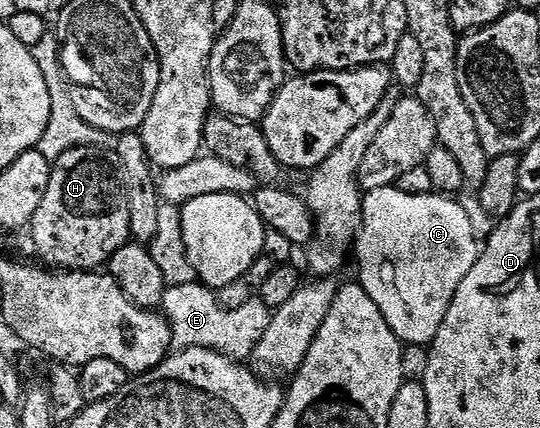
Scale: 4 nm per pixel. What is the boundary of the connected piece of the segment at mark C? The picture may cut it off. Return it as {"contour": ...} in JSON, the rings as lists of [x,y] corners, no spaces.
{"contour":[[[397,185],[373,188],[363,196],[362,227],[356,241],[358,284],[377,304],[385,321],[404,344],[426,345],[435,340],[455,298],[457,287],[476,265],[481,243],[473,235],[469,216],[458,200],[434,192],[408,195]]]}

